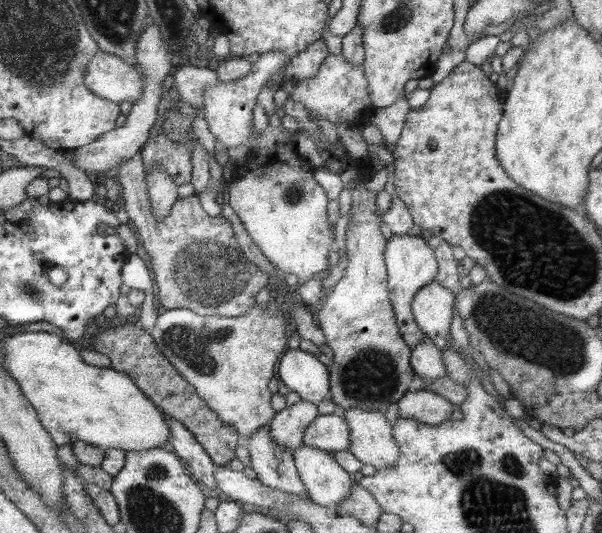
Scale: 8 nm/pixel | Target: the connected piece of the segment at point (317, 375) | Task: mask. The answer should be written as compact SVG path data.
M289 349L280 358L278 379L284 383L290 392L298 393L301 401L312 403L317 407L327 398L326 393L328 393L329 377L324 366L317 358L314 359L310 353L299 349Z

